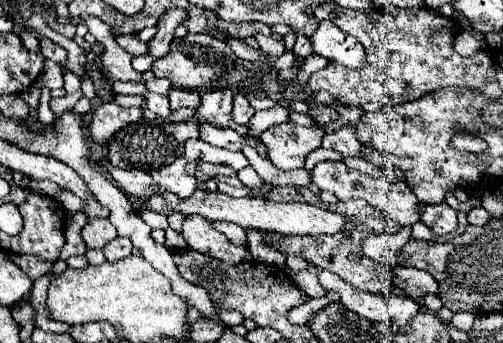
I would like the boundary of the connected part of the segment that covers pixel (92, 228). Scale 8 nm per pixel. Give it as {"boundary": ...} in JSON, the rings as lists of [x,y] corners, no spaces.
{"boundary":[[[89,219],[87,225],[81,229],[81,237],[87,245],[87,249],[101,249],[111,239],[117,237],[117,231],[109,219]]]}

